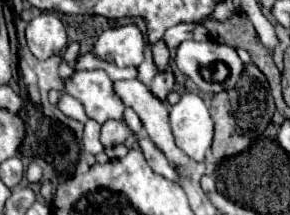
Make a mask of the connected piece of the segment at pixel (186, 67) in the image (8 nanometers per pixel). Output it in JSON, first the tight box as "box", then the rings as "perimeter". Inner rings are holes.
{"box":[175,40,243,92],"perimeter":[[[185,40],[185,42],[181,42],[177,48],[175,64],[203,92],[221,92],[221,90],[233,88],[241,76],[241,70],[243,70],[243,62],[239,60],[237,52],[231,46],[211,42],[211,40],[207,40],[207,42]],[[215,62],[223,62],[229,68],[229,76],[223,82],[205,80],[201,76],[201,70],[207,66],[213,66]]]}

